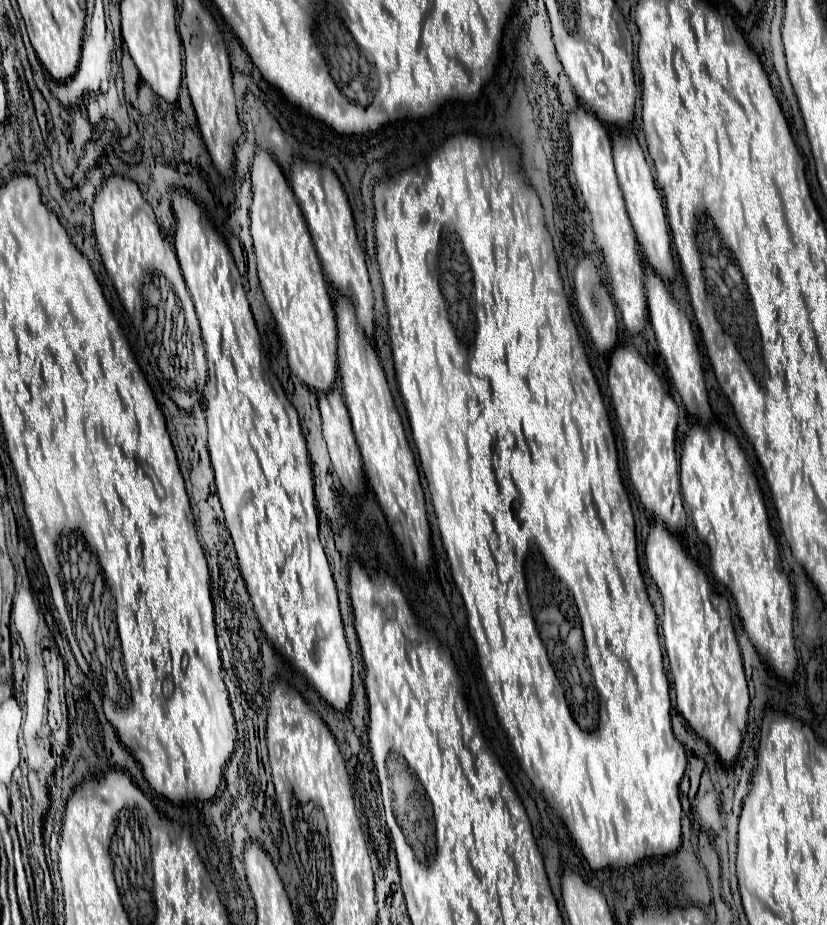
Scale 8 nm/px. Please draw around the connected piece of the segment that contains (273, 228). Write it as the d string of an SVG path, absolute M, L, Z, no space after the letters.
M259 150L255 154L251 182L251 236L257 252L259 284L263 284L265 300L277 322L289 368L313 392L329 392L337 378L337 326L315 246L311 244L311 236L307 236L299 204L295 204L295 196L269 152Z

